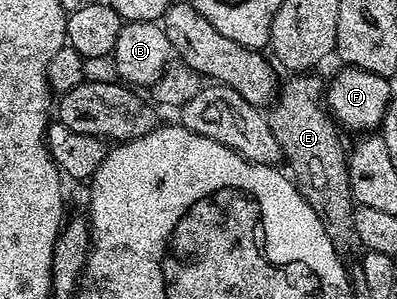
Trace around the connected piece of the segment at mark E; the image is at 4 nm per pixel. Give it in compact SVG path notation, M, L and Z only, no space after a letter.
M296 72L288 76L285 82L283 79L266 115L274 139L280 145L283 161L288 162L287 169L292 181L300 189L300 195L306 204L310 204L310 208L314 208L314 212L318 212L318 220L322 220L326 236L330 236L336 247L344 248L354 238L354 203L348 175L348 155L346 146L340 143L341 127L324 103L325 79L315 78L314 75L312 72Z

